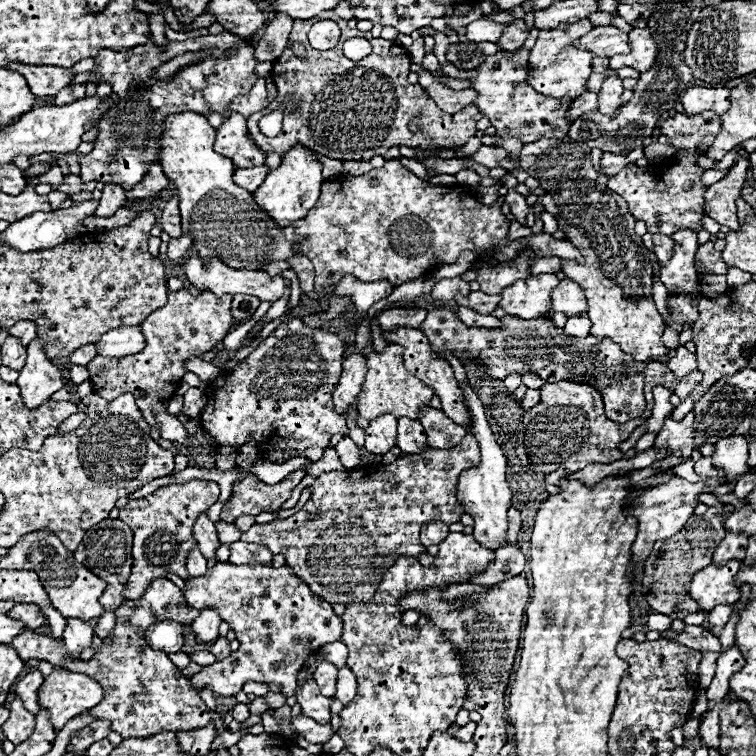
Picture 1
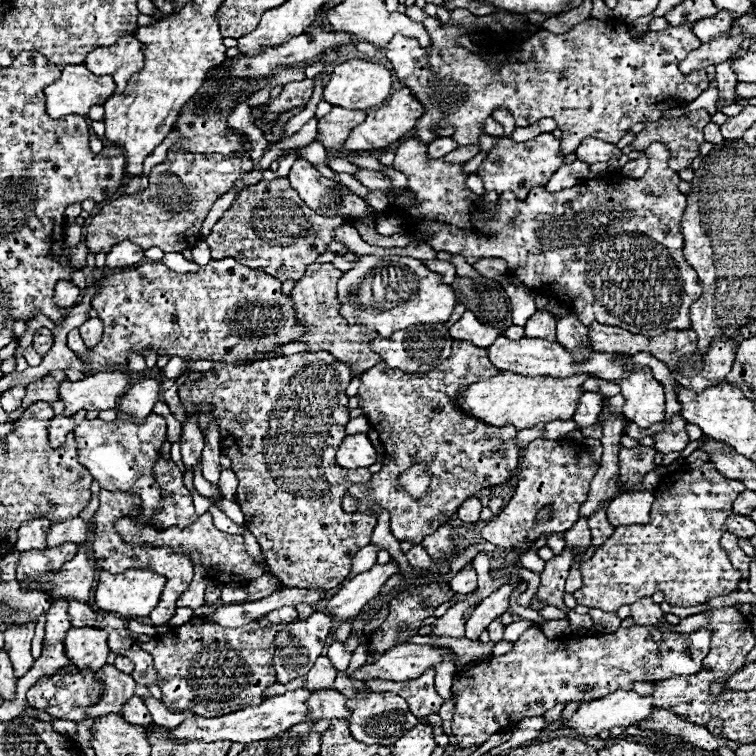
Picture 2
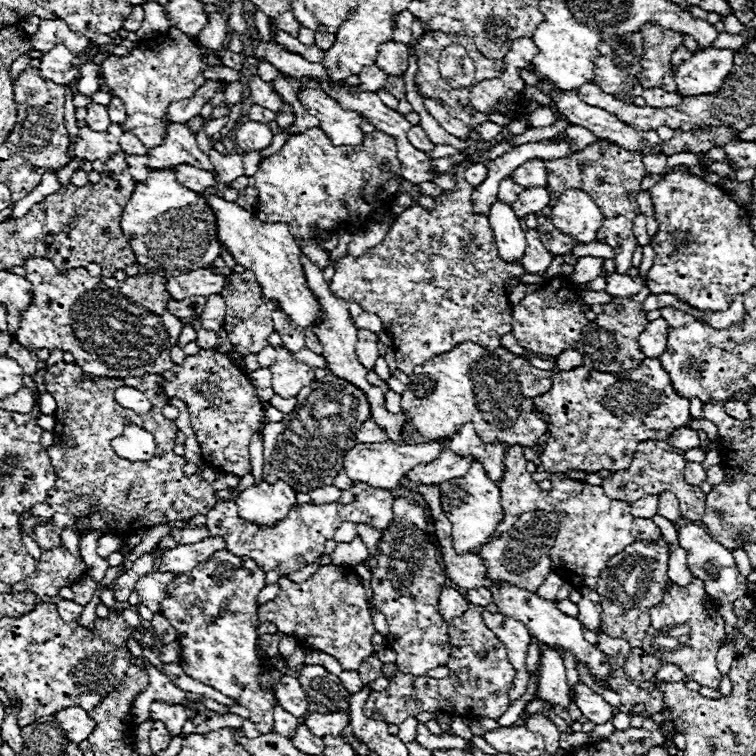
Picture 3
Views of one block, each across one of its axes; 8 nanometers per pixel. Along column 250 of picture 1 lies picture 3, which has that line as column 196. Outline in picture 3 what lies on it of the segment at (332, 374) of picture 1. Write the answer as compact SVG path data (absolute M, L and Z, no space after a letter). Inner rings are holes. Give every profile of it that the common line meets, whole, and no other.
M198 350L198 354L186 356L182 364L174 364L168 372L162 372L162 378L166 380L162 392L168 398L180 398L186 402L204 462L212 464L218 472L234 474L238 478L250 474L252 464L248 446L252 434L260 430L264 406L248 376L238 370L228 356L222 356L222 352Z

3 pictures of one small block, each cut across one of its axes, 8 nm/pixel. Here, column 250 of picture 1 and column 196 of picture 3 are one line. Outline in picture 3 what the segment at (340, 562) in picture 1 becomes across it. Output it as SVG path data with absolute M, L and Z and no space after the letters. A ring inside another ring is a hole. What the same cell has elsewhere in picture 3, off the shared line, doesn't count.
M200 526L200 528L172 528L170 532L172 540L178 542L178 544L190 544L190 542L196 542L196 540L204 540L210 536L208 528L206 526Z

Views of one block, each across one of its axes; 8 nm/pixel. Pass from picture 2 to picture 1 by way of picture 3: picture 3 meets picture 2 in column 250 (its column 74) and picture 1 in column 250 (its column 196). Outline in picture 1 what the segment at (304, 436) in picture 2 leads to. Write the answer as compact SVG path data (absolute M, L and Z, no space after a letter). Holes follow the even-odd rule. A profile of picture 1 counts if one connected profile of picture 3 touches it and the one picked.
M294 470L288 480L280 484L264 484L256 476L244 478L240 484L234 484L230 500L222 508L220 518L224 522L234 522L242 514L258 516L262 512L274 512L282 508L282 504L290 498L296 484L304 478L304 470Z

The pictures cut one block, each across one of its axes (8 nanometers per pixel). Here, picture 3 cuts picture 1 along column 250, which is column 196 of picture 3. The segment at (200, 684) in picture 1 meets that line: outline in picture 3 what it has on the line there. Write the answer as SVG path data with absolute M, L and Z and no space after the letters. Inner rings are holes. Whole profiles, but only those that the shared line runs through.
M228 550L214 552L210 560L198 564L188 574L178 574L166 588L166 598L160 604L160 614L176 628L182 648L182 670L236 700L248 708L250 720L260 734L274 728L274 690L262 688L258 674L266 672L266 660L258 654L258 592L266 586L266 574L246 556L234 556Z

